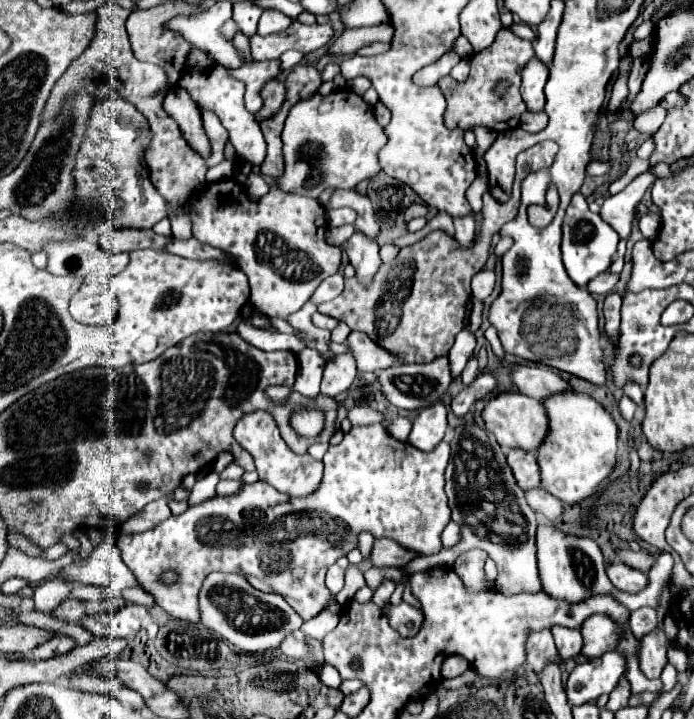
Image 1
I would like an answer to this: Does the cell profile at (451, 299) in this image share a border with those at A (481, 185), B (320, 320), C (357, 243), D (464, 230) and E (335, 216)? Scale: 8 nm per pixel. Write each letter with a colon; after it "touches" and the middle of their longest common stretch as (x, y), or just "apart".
A: touches (482, 200)
B: touches (328, 315)
C: touches (371, 278)
D: touches (473, 242)
E: apart

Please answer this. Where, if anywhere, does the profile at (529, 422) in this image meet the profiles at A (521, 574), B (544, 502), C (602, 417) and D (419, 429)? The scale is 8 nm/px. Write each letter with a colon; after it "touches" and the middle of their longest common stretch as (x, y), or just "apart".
A: touches (494, 438)
B: apart
C: touches (548, 427)
D: apart

